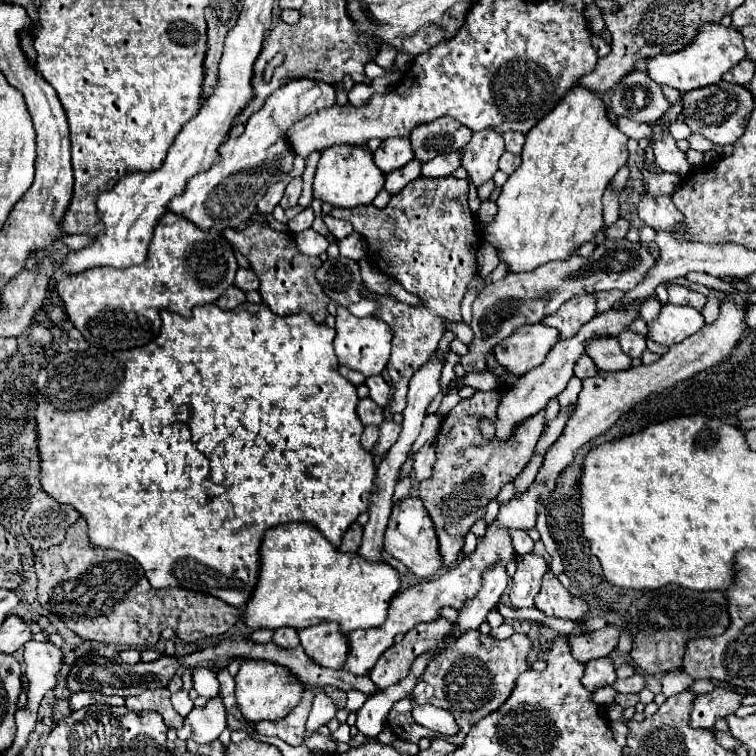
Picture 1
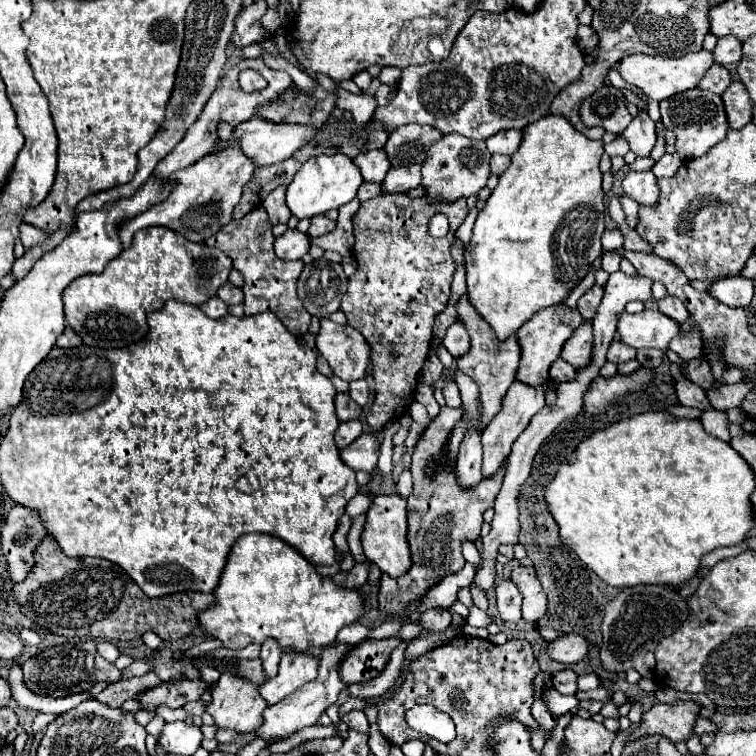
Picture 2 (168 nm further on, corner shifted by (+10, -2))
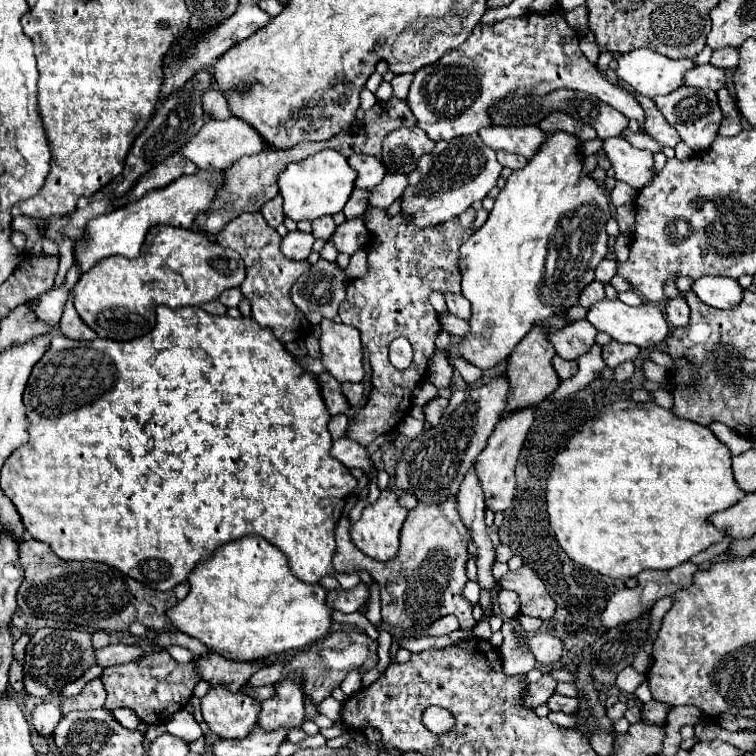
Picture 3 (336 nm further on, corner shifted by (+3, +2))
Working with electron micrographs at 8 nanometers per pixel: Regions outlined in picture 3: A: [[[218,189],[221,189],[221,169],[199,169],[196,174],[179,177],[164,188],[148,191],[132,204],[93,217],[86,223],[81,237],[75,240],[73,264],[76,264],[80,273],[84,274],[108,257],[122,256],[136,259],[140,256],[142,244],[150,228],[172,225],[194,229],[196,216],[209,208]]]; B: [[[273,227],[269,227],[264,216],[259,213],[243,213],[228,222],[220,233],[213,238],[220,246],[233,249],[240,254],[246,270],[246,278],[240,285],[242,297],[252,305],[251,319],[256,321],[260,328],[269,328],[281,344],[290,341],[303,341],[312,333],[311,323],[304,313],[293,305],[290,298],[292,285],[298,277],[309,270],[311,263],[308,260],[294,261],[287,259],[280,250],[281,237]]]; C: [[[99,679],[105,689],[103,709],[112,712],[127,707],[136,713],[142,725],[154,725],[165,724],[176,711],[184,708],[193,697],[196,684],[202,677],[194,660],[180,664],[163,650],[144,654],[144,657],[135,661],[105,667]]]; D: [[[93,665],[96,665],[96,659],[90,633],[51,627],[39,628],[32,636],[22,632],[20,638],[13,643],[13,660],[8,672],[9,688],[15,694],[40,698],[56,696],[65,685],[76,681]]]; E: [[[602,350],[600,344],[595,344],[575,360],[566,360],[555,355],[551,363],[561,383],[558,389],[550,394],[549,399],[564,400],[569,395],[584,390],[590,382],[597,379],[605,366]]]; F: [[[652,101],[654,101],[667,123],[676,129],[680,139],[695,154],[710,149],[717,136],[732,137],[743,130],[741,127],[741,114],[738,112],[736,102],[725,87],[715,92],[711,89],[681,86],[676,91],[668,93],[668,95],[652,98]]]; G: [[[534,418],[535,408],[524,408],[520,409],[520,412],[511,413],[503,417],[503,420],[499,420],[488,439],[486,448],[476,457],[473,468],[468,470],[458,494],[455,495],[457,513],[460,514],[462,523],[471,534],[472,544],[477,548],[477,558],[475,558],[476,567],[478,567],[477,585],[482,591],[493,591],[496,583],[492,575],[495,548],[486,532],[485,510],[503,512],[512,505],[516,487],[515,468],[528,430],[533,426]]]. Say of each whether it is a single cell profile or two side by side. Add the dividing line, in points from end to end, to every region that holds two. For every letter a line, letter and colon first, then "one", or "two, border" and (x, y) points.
A: one
B: one
C: one
D: two, border (31, 636), (25, 645), (22, 665), (22, 681), (26, 693)
E: two, border (575, 359), (578, 367), (575, 375), (561, 381)
F: two, border (717, 92), (717, 102), (722, 115), (716, 129), (717, 135)
G: two, border (473, 468), (480, 490), (483, 493), (485, 509)

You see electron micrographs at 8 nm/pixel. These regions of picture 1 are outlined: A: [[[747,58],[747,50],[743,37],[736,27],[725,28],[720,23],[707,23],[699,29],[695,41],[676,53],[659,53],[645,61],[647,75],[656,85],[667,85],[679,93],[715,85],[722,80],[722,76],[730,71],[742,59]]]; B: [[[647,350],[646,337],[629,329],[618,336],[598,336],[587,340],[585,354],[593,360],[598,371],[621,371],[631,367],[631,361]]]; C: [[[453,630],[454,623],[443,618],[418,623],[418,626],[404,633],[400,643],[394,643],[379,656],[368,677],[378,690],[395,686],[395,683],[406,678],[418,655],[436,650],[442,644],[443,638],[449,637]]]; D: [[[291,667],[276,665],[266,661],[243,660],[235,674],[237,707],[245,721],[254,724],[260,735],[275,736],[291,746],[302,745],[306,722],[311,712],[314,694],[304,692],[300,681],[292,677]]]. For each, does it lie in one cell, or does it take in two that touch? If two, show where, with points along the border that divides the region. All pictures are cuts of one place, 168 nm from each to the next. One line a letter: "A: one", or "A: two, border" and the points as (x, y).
A: one
B: two, border (618, 336), (617, 340), (620, 347), (632, 358)
C: one
D: two, border (304, 692), (298, 703), (286, 715), (276, 720), (259, 720), (254, 724)

